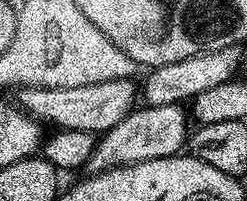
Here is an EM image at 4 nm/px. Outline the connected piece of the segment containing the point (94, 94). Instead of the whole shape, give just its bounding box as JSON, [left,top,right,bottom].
[19,78,138,134]

